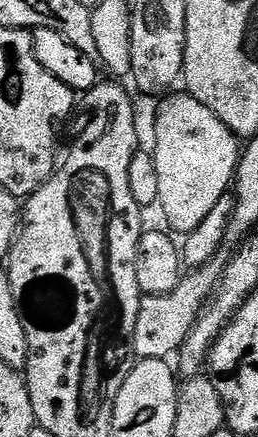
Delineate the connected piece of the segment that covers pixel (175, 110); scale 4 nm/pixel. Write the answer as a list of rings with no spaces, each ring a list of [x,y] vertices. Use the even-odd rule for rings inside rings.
[[[187,91],[180,92],[166,94],[158,102],[156,145],[152,154],[159,178],[159,210],[174,234],[187,235],[195,231],[195,227],[211,215],[211,207],[230,192],[240,161],[241,143],[209,108]]]

